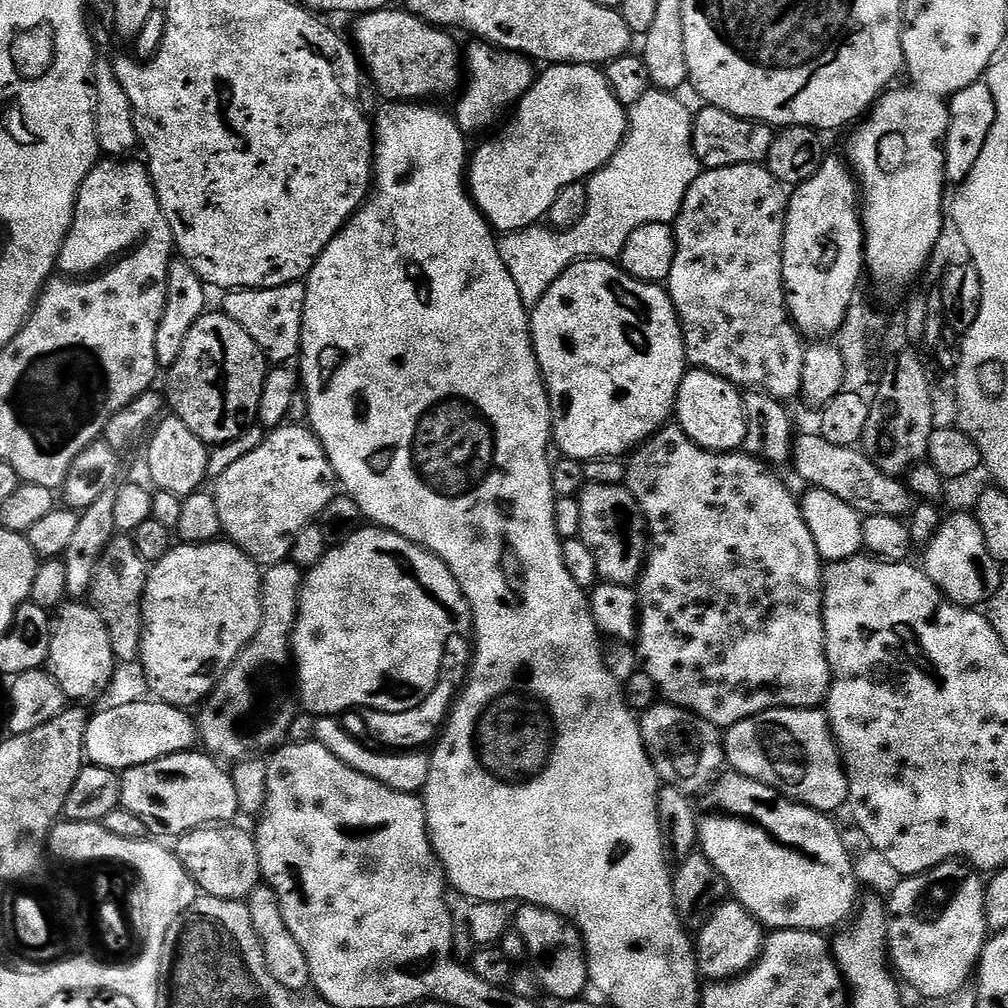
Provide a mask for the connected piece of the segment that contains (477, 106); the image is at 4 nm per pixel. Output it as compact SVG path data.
M472 42L466 48L466 83L454 109L456 125L465 134L486 131L504 111L507 113L519 104L520 99L530 90L538 75L537 69L532 68L535 68L533 61L519 52L505 52L493 48L491 44Z

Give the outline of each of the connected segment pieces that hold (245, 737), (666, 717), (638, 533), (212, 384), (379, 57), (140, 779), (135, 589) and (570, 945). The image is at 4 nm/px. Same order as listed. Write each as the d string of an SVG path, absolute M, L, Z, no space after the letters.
M291 562L263 569L260 597L264 617L258 626L258 634L254 634L239 658L228 667L208 699L199 705L199 743L221 761L239 762L257 754L268 754L288 740L291 723L298 715L292 631L296 628L296 615L300 613L300 588L304 578L302 569Z
M667 702L650 706L650 710L639 713L638 719L648 757L667 787L677 788L696 798L707 793L720 779L726 768L721 729L694 715L689 708L679 708L677 704Z
M587 483L578 497L582 506L582 526L579 539L594 550L594 558L598 558L598 574L601 581L609 584L635 585L639 581L650 551L650 537L648 523L644 521L642 510L635 498L628 493L627 487L615 484L614 486L598 486Z
M205 311L190 326L178 362L166 372L166 404L171 415L186 422L209 446L234 442L234 438L257 423L258 402L262 402L262 386L269 370L258 346L254 346L254 338L223 311L212 311Z
M395 6L379 8L376 12L366 12L355 17L354 48L362 61L367 79L369 76L376 83L377 90L388 102L424 102L432 96L448 96L452 91L455 93L462 84L462 48L448 37L451 35L447 31L427 24L414 14L397 8Z
M204 750L179 752L128 768L120 777L120 785L123 808L135 814L156 838L179 838L199 828L227 825L239 813L237 791L229 769Z
M116 534L106 546L96 569L90 591L90 607L106 622L110 646L121 665L135 665L140 659L140 639L144 633L144 591L150 566L138 554L131 535Z
M520 904L514 912L514 930L524 940L524 950L541 989L557 1002L579 1000L589 991L588 958L584 955L584 937L557 912L533 904Z

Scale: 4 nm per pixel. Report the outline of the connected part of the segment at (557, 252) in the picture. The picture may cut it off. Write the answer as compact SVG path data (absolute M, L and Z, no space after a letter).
M653 90L642 94L638 102L631 105L628 112L628 132L624 141L614 154L614 158L606 166L589 176L588 209L579 224L567 230L525 230L509 232L499 237L502 262L506 262L506 270L510 270L510 278L514 278L514 286L518 286L518 294L522 294L524 307L531 310L536 307L542 294L550 290L550 286L561 276L571 264L577 260L611 260L615 261L626 246L626 238L638 230L638 226L647 224L672 224L682 210L682 202L686 198L686 190L701 174L702 165L694 154L692 145L693 109L688 109L680 101L679 95L671 92Z

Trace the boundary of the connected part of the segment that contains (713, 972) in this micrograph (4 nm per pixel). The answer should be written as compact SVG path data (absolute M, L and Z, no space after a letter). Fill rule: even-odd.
M735 902L721 904L699 929L694 940L696 966L701 977L705 981L715 982L743 976L760 957L765 939L766 932L760 921L754 919L744 907Z

